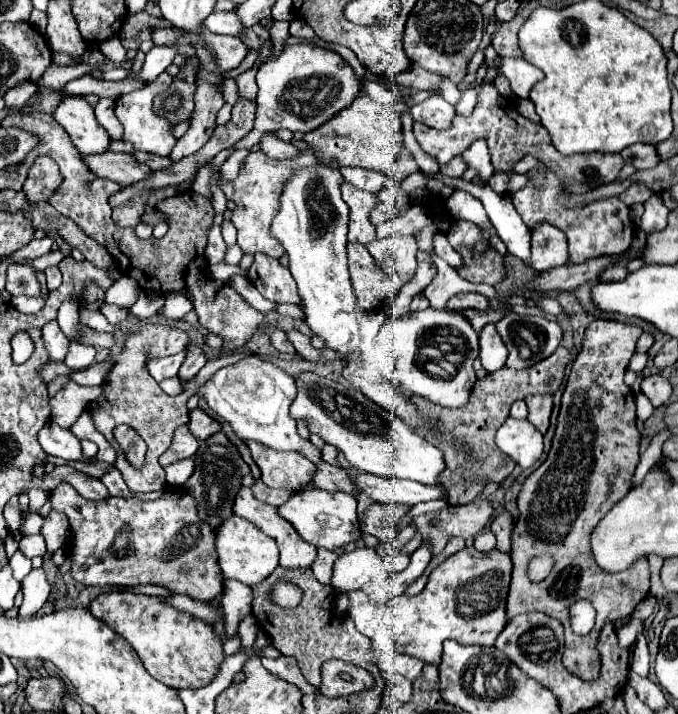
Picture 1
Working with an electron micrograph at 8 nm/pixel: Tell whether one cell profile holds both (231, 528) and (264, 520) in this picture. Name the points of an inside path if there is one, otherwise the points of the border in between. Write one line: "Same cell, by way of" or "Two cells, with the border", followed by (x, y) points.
Two cells, with the border (233, 515), (248, 519), (262, 533), (269, 535), (276, 541), (279, 547), (279, 566)

